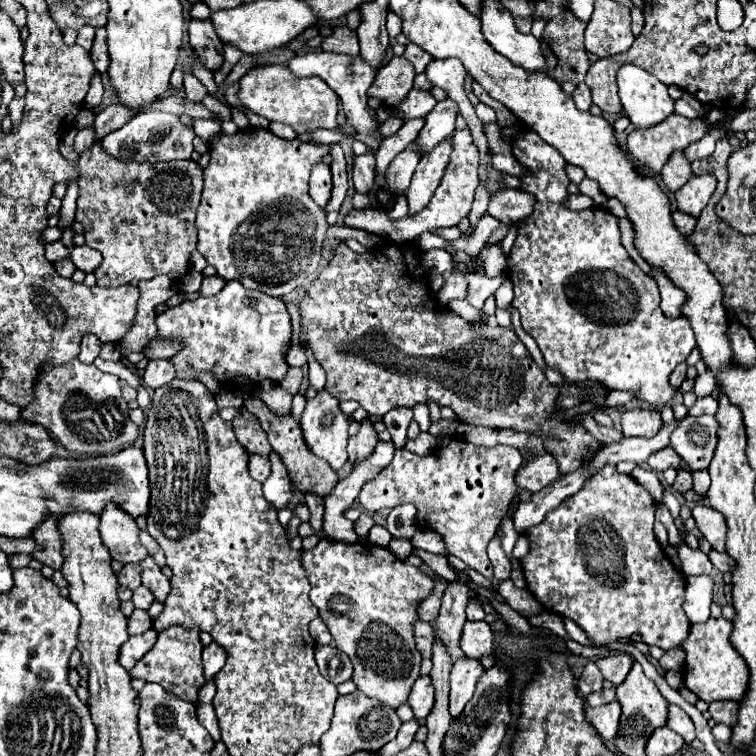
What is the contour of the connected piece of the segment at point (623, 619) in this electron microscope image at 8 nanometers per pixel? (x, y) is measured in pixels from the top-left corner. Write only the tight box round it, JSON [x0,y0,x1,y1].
[521,466,691,650]

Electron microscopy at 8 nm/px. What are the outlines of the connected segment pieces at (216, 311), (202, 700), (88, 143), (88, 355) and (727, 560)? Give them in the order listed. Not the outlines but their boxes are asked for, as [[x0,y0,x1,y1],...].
[[157,280,291,386],[197,682,219,742],[73,126,95,154],[77,334,101,364],[709,550,735,574]]

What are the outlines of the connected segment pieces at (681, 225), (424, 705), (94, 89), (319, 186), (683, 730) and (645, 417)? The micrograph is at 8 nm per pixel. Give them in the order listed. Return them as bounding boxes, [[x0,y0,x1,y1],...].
[[673,212,695,236],[409,676,435,720],[85,72,104,109],[309,162,333,208],[667,704,695,742],[621,408,663,438]]

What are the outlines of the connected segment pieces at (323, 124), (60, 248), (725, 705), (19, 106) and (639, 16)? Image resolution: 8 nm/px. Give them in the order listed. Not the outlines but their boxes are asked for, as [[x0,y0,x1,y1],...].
[[237,66,339,134],[45,240,69,262],[709,702,739,726],[9,98,25,128],[631,7,644,37]]

